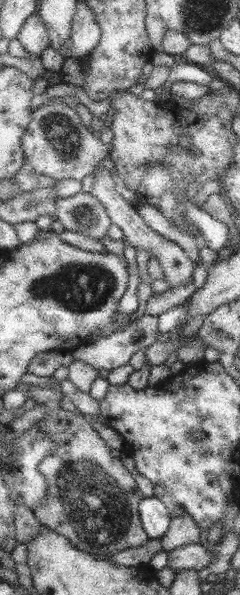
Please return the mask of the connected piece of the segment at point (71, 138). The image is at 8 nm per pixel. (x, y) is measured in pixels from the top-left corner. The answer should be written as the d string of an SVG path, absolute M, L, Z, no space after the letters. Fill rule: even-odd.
M56 98L34 110L33 118L22 135L22 148L24 158L35 173L56 181L68 178L80 181L94 170L99 160L110 155L111 143L104 145L99 138L94 138L90 128L79 121L74 109Z

